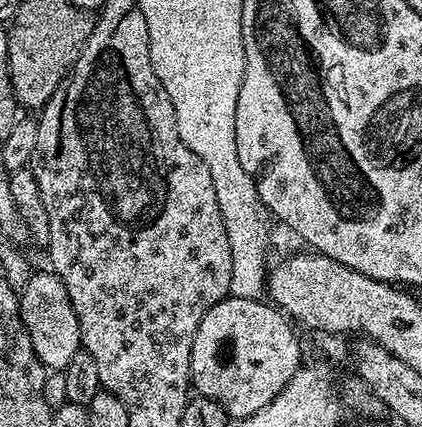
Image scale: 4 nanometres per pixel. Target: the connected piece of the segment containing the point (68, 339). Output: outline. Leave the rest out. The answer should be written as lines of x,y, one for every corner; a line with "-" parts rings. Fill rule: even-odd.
35,271
31,275
28,286
24,286
18,297
18,309
32,338
32,350
36,350
36,358
40,358
42,367
47,370
61,370
68,366
68,362
72,362
72,354
82,348
80,326
76,322
68,290
64,290
64,282
60,282
53,271
45,271

